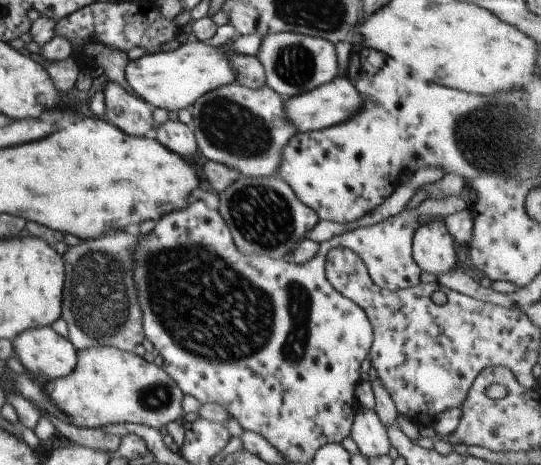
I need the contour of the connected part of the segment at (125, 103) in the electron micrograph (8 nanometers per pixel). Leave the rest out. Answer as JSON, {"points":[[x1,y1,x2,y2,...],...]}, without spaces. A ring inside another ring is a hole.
{"points":[[110,81,103,91,106,121,131,136,149,137,152,134,153,108,142,98,127,93]]}

